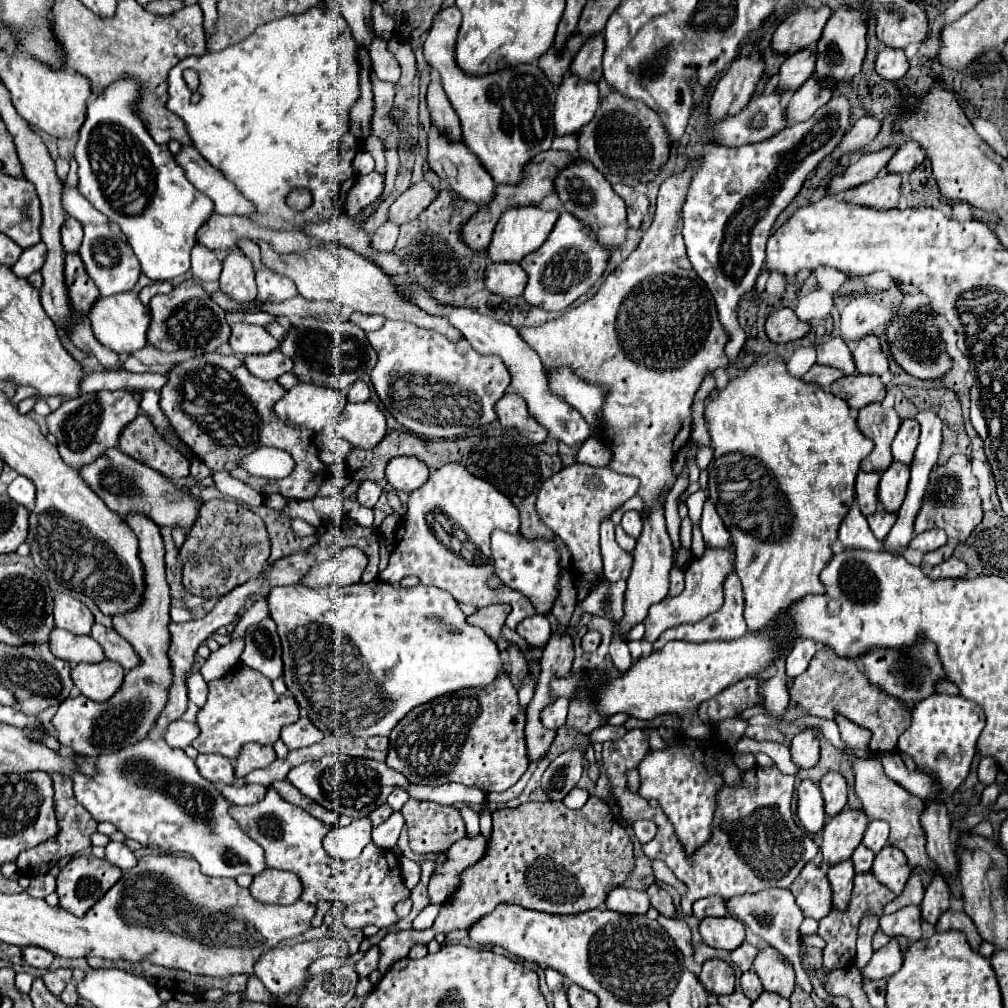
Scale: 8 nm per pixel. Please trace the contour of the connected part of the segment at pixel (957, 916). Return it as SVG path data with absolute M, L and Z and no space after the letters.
M948 909L946 913L942 913L942 917L938 919L938 923L936 923L936 931L940 933L944 933L944 931L962 931L966 937L968 937L968 943L970 943L970 947L974 949L974 951L978 951L978 947L980 947L980 943L982 943L982 937L978 935L978 931L976 931L976 927L974 927L974 923L972 923L972 919L964 913L964 911L952 911L952 909Z

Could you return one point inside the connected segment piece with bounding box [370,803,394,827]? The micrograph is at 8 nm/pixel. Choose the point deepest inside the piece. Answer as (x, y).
(384, 811)

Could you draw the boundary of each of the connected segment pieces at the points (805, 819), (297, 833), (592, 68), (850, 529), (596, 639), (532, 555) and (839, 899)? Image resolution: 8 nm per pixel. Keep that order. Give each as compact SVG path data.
M802 779L796 787L796 793L798 793L796 815L800 825L810 833L820 833L826 821L820 789L810 779Z
M268 787L268 793L262 801L246 807L230 805L230 815L242 829L248 833L254 827L254 841L266 851L266 863L274 869L286 869L300 877L302 881L302 901L318 903L318 901L332 901L334 907L344 909L342 921L346 927L366 927L376 925L380 929L396 925L398 917L394 913L394 905L408 897L410 891L406 889L402 875L398 871L400 861L398 857L382 849L374 843L367 845L360 857L348 861L332 859L324 847L322 839L328 833L328 827L314 819L304 809L284 801L274 787Z
M596 35L590 41L584 41L582 49L574 57L570 65L570 73L584 81L598 81L602 77L602 53L604 53L604 37Z
M852 503L850 513L844 517L840 531L838 531L838 539L842 541L842 545L848 549L866 549L866 551L880 551L882 549L882 541L878 541L870 527L866 517L860 513L858 503Z
M588 631L588 633L582 637L582 649L584 649L586 653L596 651L598 645L600 645L600 633L598 633L598 631Z
M494 531L492 533L492 557L496 565L496 575L510 585L512 589L524 593L538 613L548 613L552 607L552 601L556 599L556 583L558 583L558 571L560 567L570 567L570 555L564 547L564 543L556 537L554 543L550 541L530 541L524 539L522 535L512 535L504 531Z
M850 859L838 865L832 865L828 869L828 881L834 893L834 909L846 911L850 903L850 893L852 893L852 879L854 879L854 867Z

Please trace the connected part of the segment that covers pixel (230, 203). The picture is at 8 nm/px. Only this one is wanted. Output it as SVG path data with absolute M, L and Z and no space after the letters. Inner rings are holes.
M182 145L180 151L174 155L174 159L186 171L190 183L214 201L216 213L248 215L254 211L250 201L246 201L240 195L240 191L218 169L214 169L208 161L204 161L202 155L192 145Z

